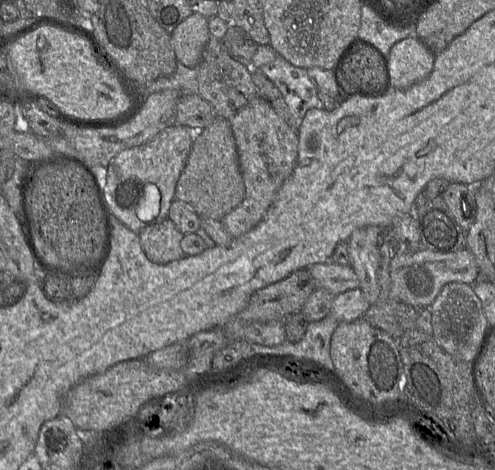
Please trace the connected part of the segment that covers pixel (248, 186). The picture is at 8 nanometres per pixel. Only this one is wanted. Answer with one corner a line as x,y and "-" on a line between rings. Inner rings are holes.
257,96
231,120
240,169
245,185
242,203
222,220
226,230
239,238
255,228
265,217
278,191
291,175
298,156
298,135
262,97

